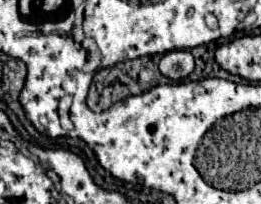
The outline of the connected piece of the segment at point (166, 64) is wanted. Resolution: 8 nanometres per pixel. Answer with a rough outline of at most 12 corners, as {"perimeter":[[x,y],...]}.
{"perimeter":[[189,51],[165,53],[161,75],[181,81],[193,71]]}

